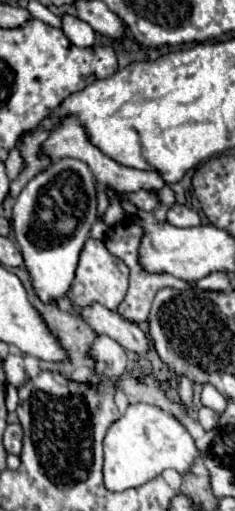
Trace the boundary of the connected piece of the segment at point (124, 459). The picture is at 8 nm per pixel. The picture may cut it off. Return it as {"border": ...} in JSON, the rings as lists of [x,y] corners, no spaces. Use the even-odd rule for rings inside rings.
{"border":[[[130,404],[126,414],[108,428],[104,438],[104,484],[112,492],[122,492],[142,486],[168,468],[186,474],[198,456],[200,450],[194,438],[172,414],[150,404]]]}

